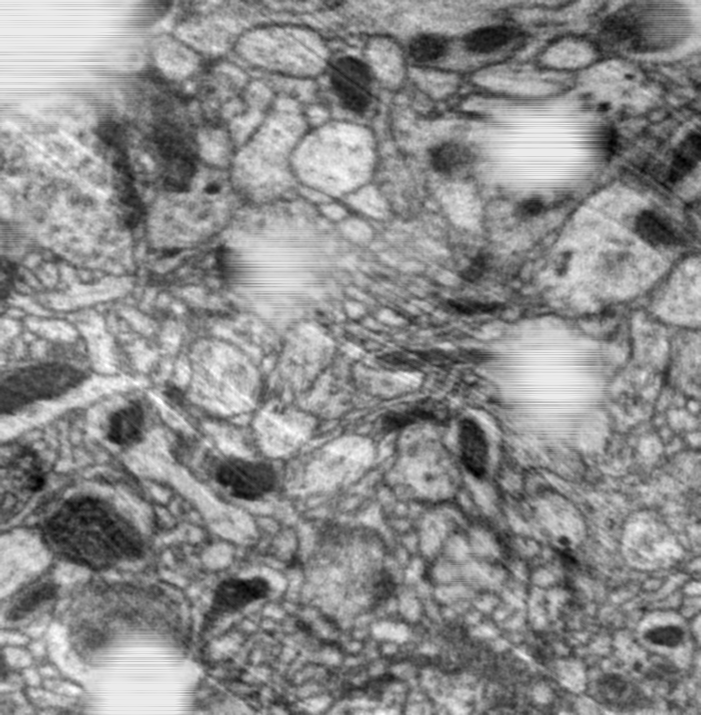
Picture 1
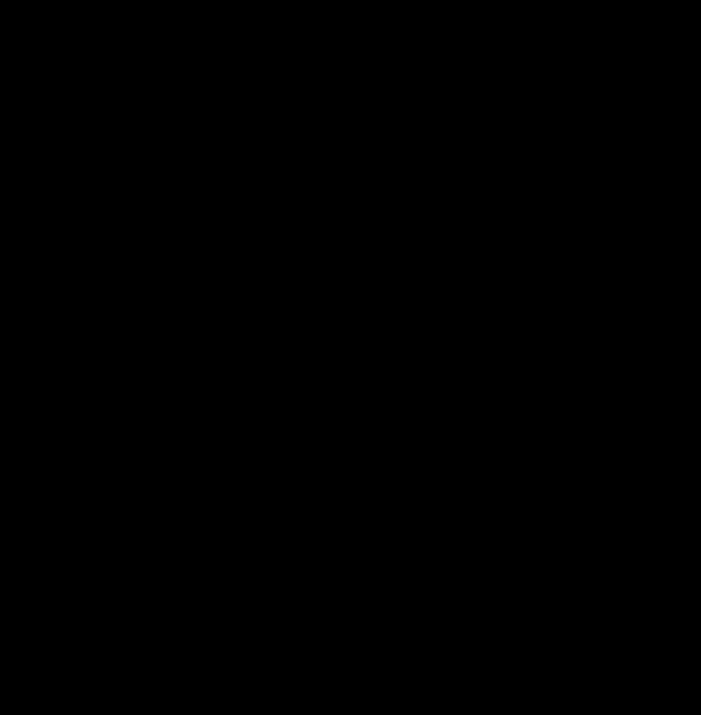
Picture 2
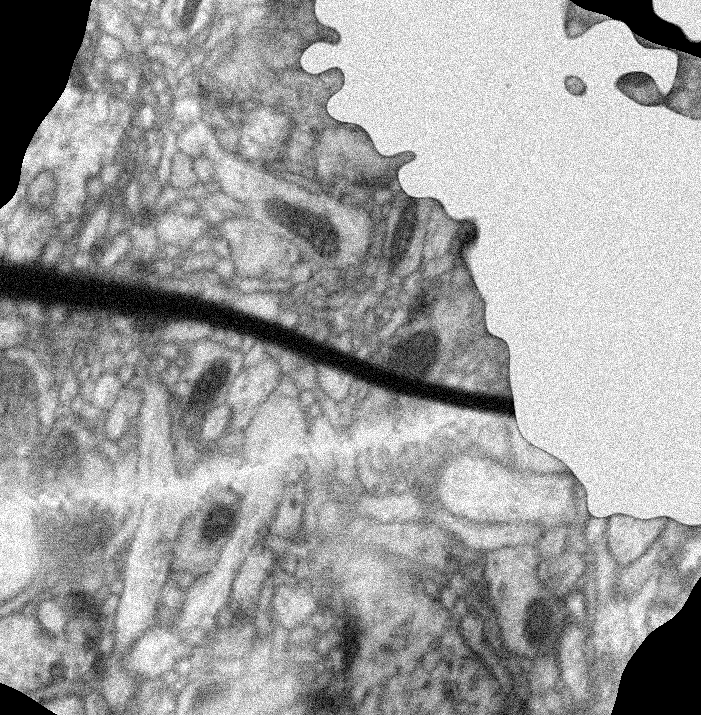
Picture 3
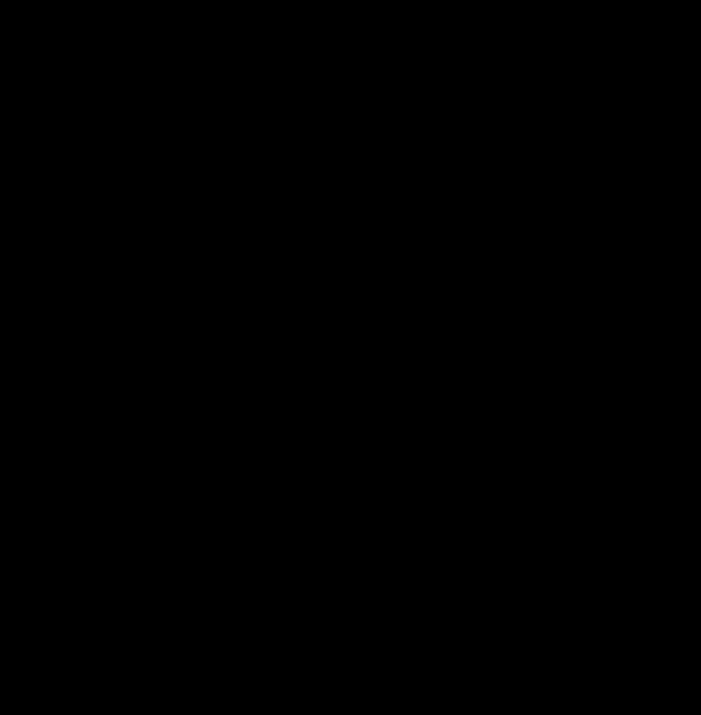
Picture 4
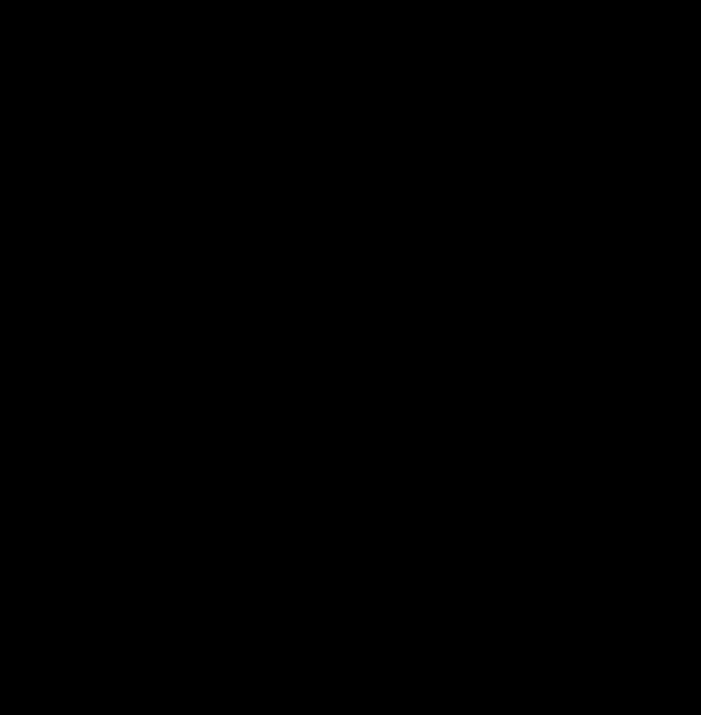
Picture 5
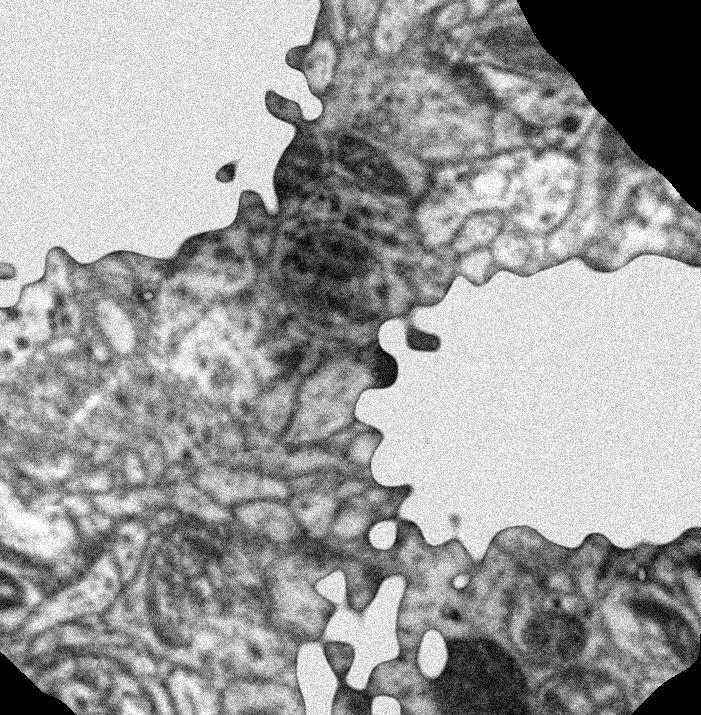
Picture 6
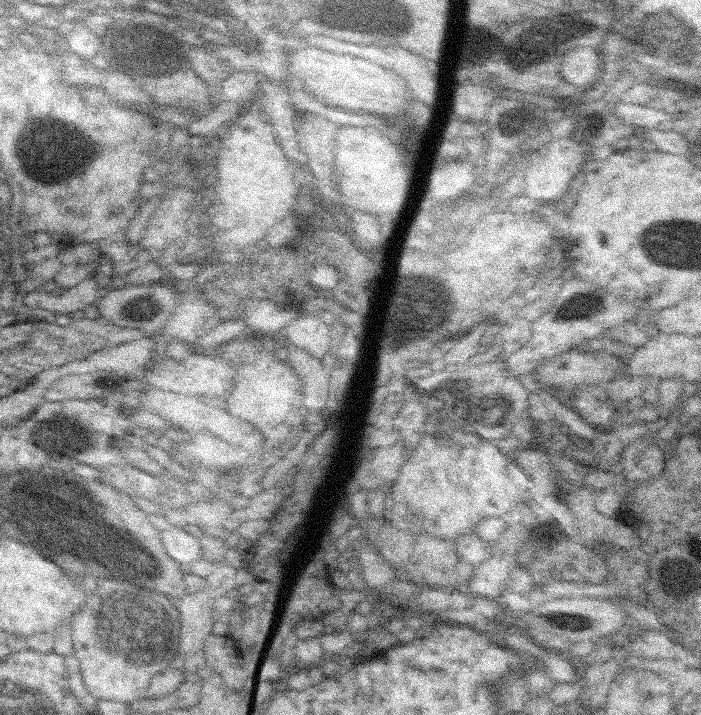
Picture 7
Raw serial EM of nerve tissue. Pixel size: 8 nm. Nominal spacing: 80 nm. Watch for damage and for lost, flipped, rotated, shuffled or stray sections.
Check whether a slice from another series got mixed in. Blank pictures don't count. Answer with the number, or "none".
6

